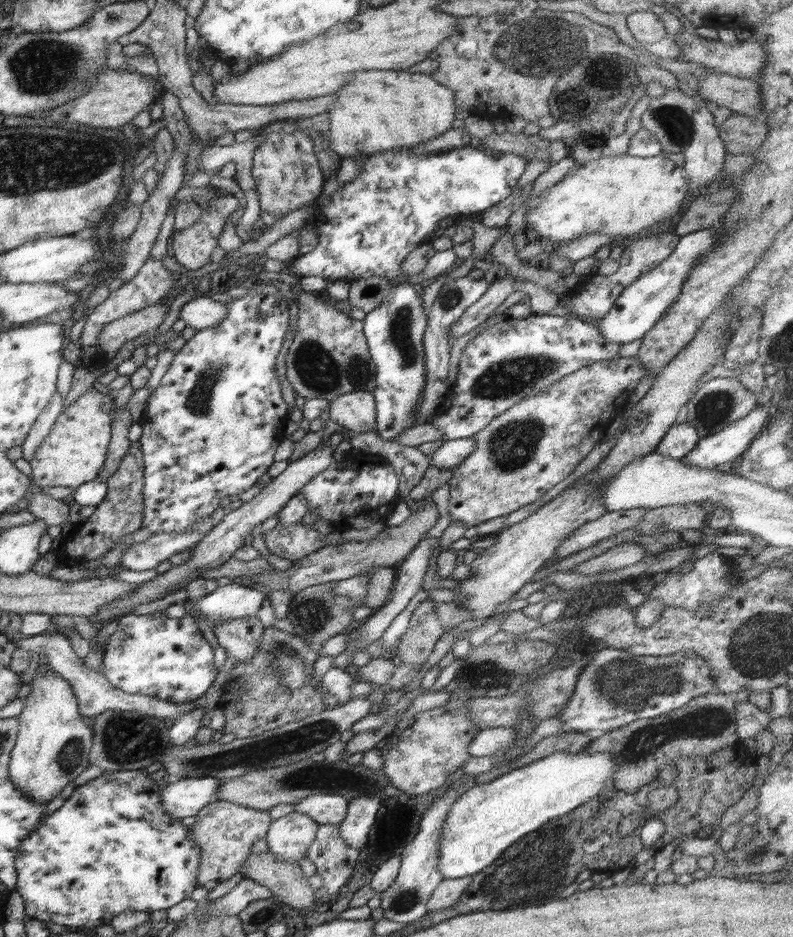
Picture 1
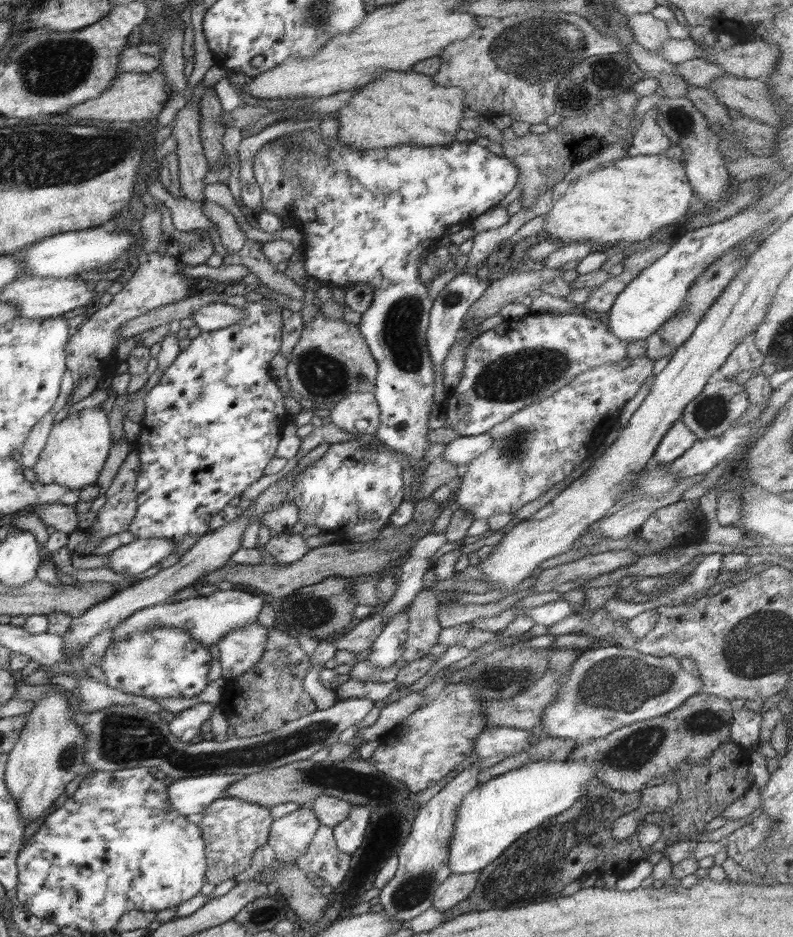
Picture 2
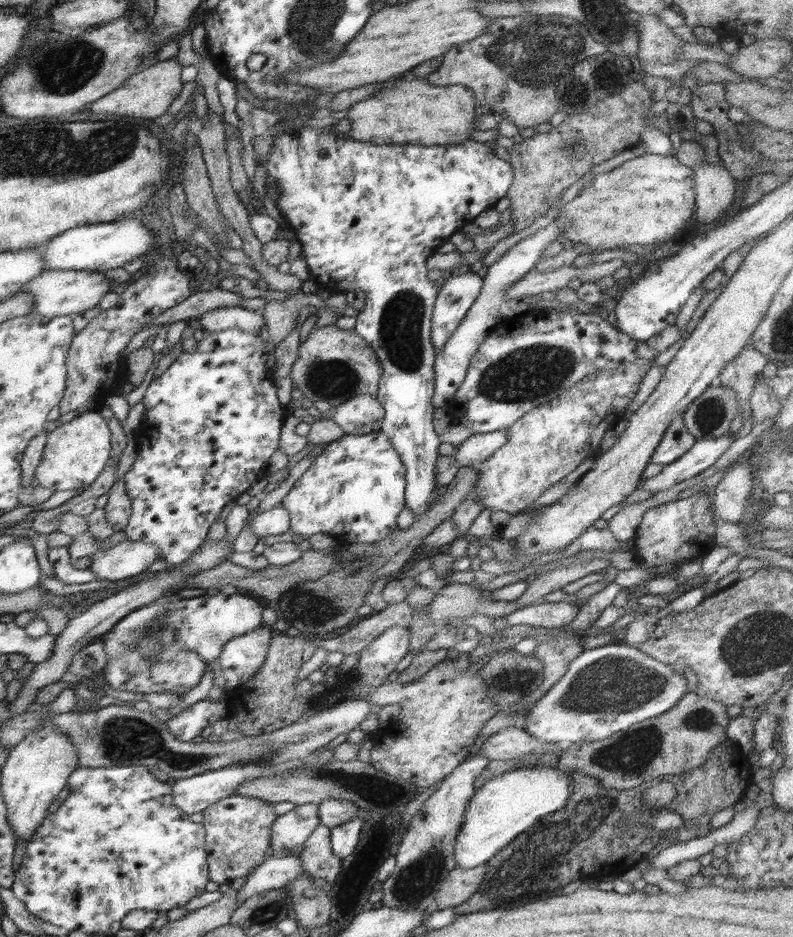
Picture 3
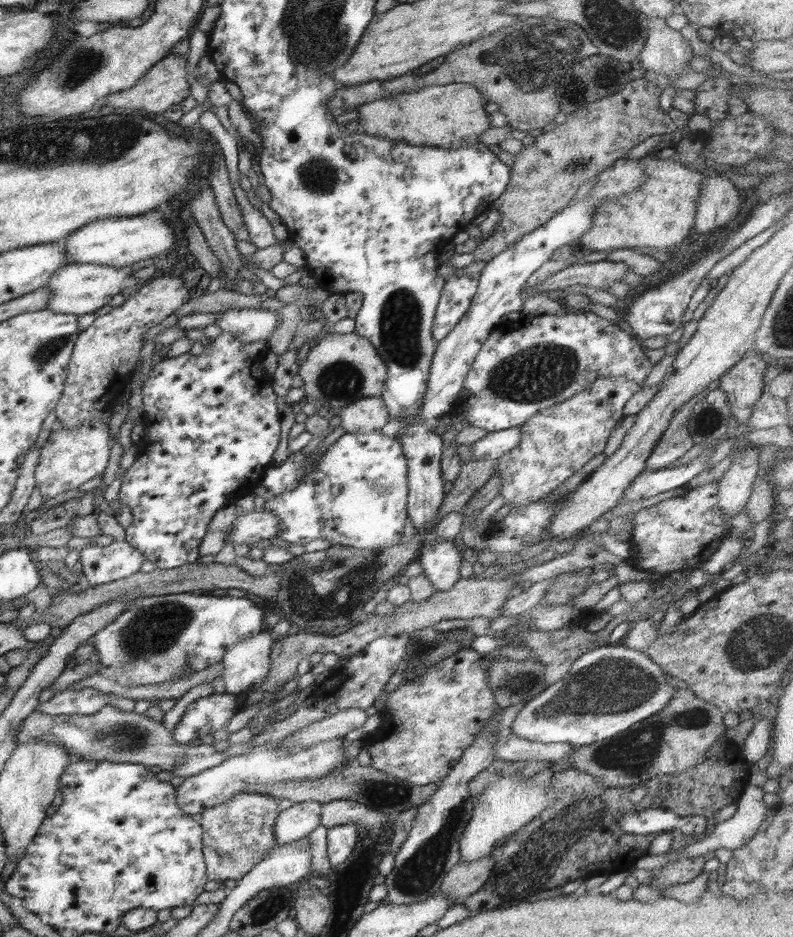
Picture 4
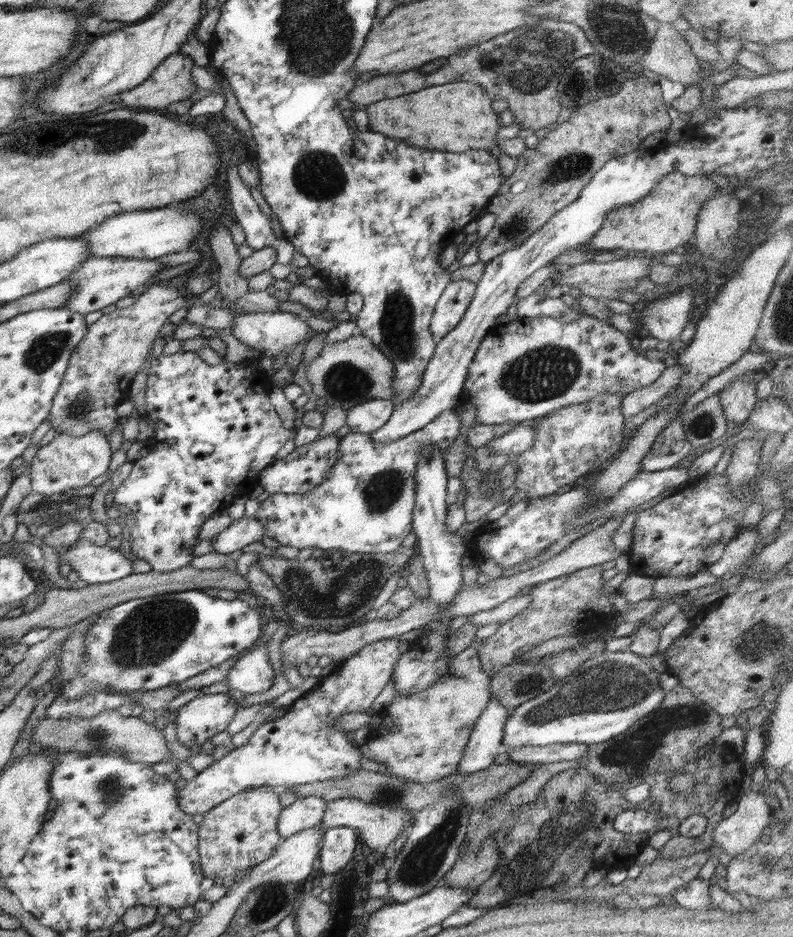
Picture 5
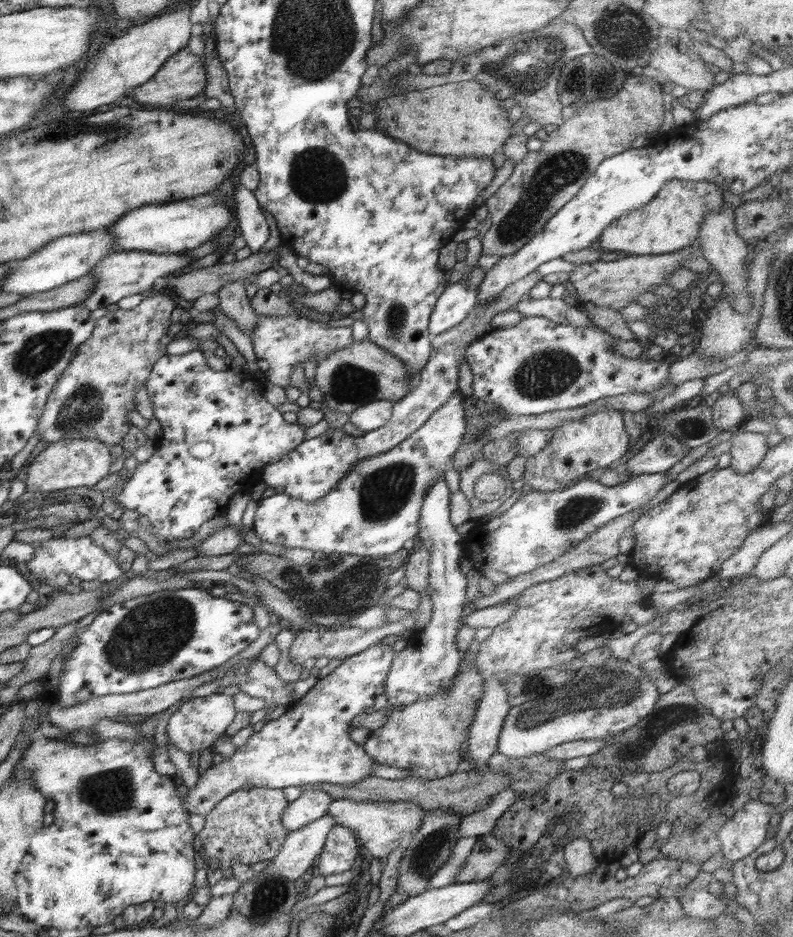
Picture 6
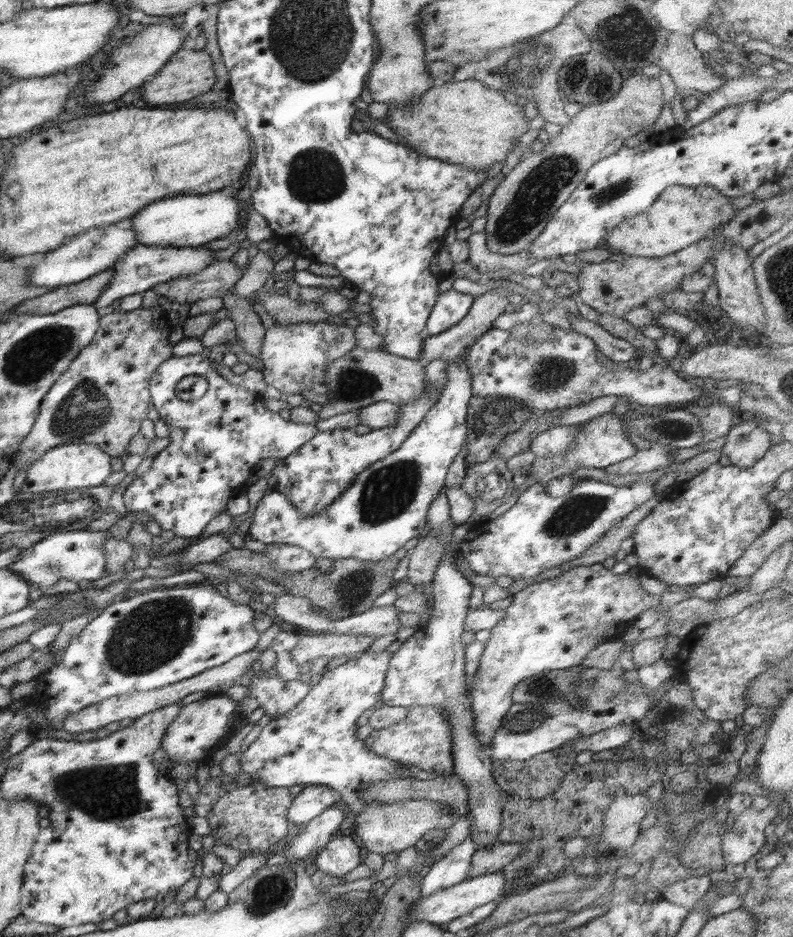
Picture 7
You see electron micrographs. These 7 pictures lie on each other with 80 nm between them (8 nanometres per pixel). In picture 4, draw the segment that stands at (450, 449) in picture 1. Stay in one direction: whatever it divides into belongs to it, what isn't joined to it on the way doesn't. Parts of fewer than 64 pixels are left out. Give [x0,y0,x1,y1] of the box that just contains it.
[472,427,522,460]

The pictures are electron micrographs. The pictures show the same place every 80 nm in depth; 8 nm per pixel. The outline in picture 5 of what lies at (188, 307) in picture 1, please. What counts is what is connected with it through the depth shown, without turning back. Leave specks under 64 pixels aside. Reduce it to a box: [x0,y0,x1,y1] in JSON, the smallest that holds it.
[230,312,317,359]

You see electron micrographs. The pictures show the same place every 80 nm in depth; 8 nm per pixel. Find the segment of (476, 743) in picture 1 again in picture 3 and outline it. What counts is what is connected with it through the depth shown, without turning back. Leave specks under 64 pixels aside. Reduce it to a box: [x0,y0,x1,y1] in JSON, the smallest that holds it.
[481,726,561,760]

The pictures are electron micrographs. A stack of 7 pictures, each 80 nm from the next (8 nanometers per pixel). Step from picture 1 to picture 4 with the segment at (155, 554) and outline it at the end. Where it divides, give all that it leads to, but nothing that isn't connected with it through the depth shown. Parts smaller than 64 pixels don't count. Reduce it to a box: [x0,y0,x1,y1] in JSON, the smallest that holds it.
[80,541,146,586]

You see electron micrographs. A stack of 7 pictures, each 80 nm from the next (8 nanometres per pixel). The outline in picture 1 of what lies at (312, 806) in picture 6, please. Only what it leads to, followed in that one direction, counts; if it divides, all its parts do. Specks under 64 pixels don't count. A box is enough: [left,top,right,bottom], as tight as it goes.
[265,811,320,863]

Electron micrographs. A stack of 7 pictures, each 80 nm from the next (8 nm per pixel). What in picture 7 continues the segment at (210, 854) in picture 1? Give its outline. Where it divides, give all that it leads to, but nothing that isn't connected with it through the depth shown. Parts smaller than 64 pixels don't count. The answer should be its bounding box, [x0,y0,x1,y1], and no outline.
[207,781,293,857]

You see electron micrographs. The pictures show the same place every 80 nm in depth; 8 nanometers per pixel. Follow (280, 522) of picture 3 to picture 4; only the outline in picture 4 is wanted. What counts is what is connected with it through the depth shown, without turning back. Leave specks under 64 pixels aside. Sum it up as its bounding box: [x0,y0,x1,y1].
[225,510,279,546]

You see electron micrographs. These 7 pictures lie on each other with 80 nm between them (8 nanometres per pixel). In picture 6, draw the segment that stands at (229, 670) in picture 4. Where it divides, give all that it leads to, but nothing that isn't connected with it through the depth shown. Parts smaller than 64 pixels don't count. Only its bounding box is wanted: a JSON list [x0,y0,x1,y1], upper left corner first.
[236,656,318,712]

